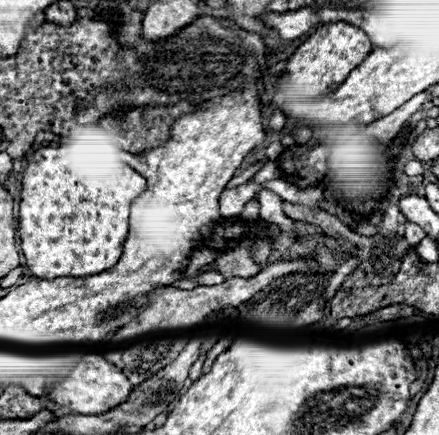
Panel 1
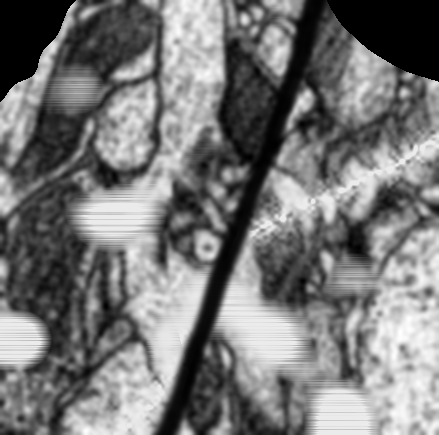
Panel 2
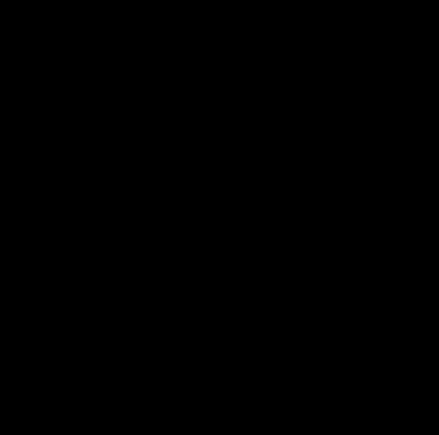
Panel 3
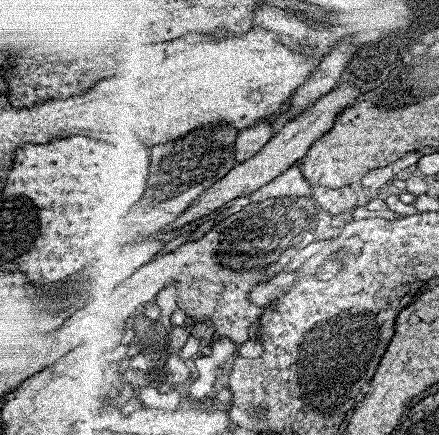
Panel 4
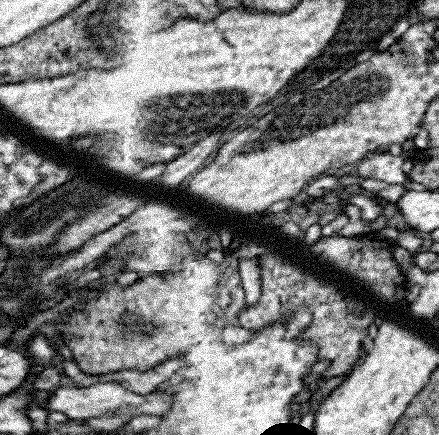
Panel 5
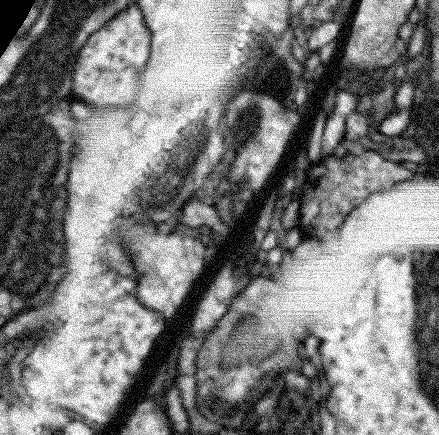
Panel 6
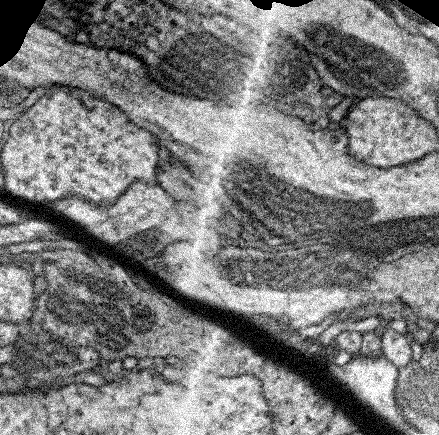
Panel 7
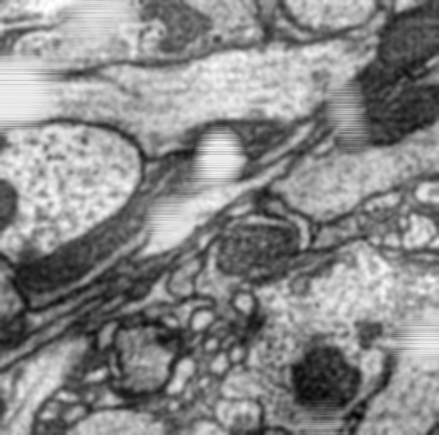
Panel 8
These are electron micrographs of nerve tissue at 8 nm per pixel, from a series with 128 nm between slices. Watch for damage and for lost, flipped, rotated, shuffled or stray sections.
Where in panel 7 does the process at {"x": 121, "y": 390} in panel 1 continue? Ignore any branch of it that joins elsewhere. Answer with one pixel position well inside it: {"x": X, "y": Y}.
{"x": 6, "y": 290}

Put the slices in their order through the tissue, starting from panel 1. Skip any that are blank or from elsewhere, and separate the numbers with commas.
1, 2, 6, 7, 5, 8, 4

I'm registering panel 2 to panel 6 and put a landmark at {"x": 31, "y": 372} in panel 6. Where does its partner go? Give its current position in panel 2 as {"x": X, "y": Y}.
{"x": 74, "y": 434}

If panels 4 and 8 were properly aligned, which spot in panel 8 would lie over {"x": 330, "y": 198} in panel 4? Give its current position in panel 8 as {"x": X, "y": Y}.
{"x": 325, "y": 220}

